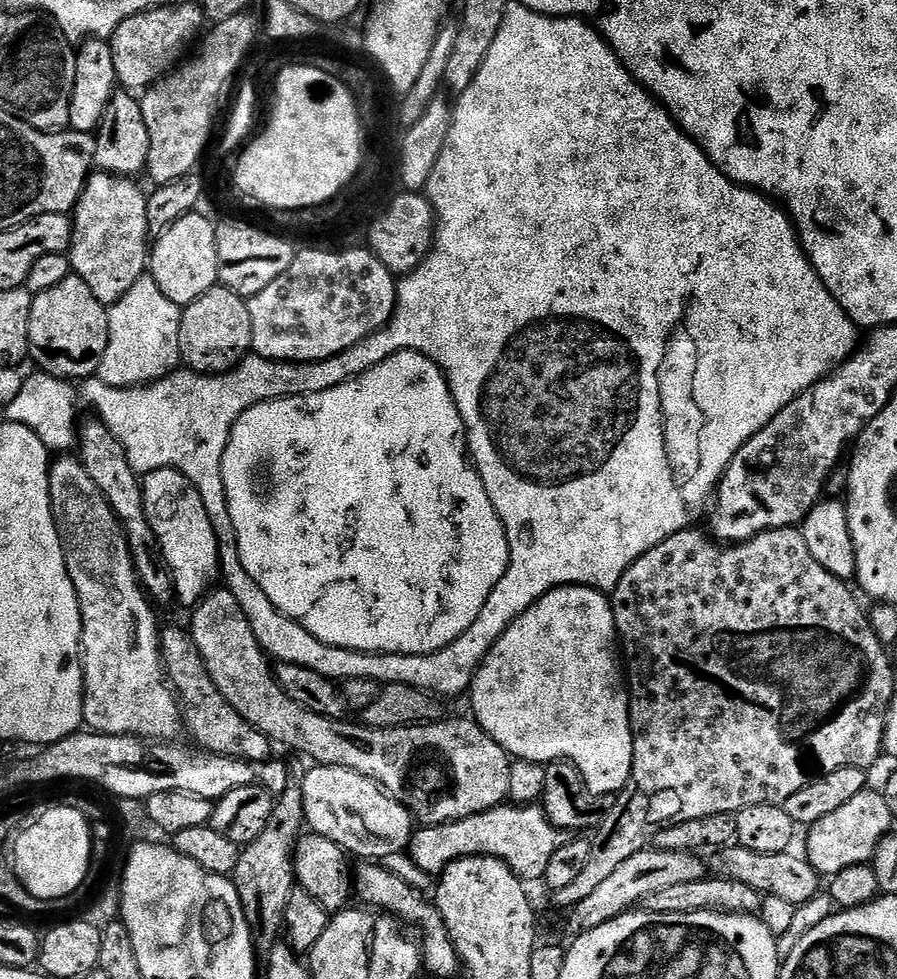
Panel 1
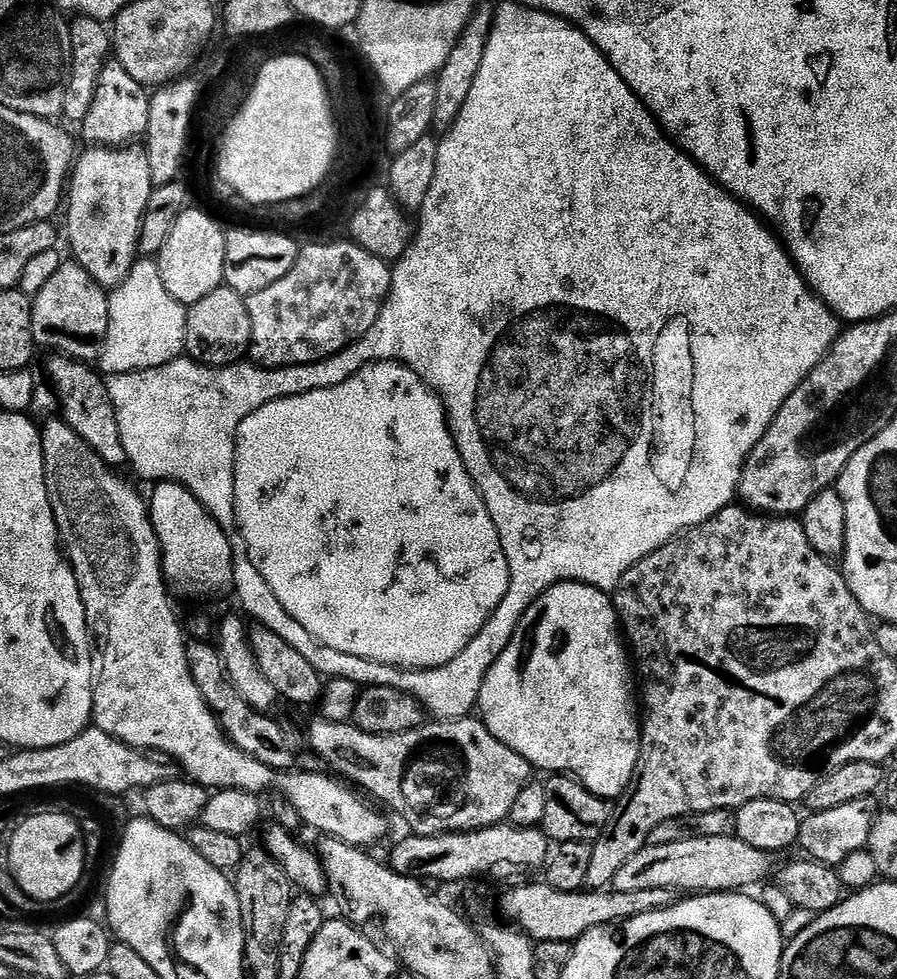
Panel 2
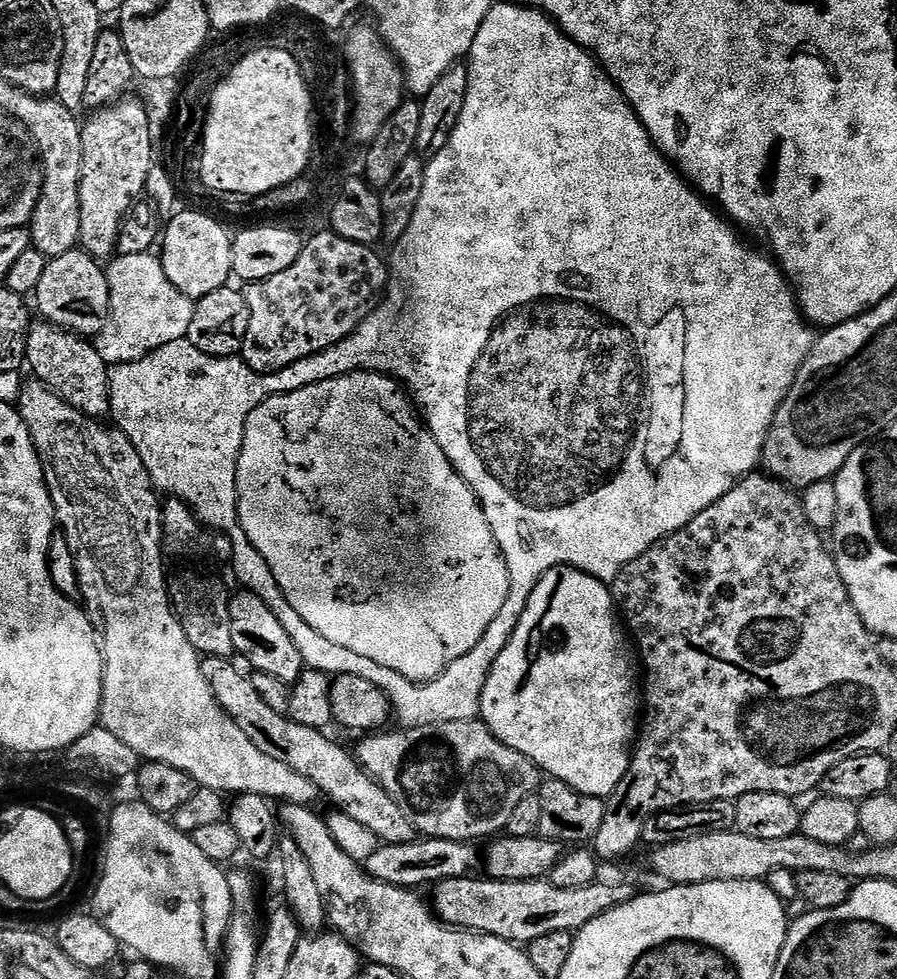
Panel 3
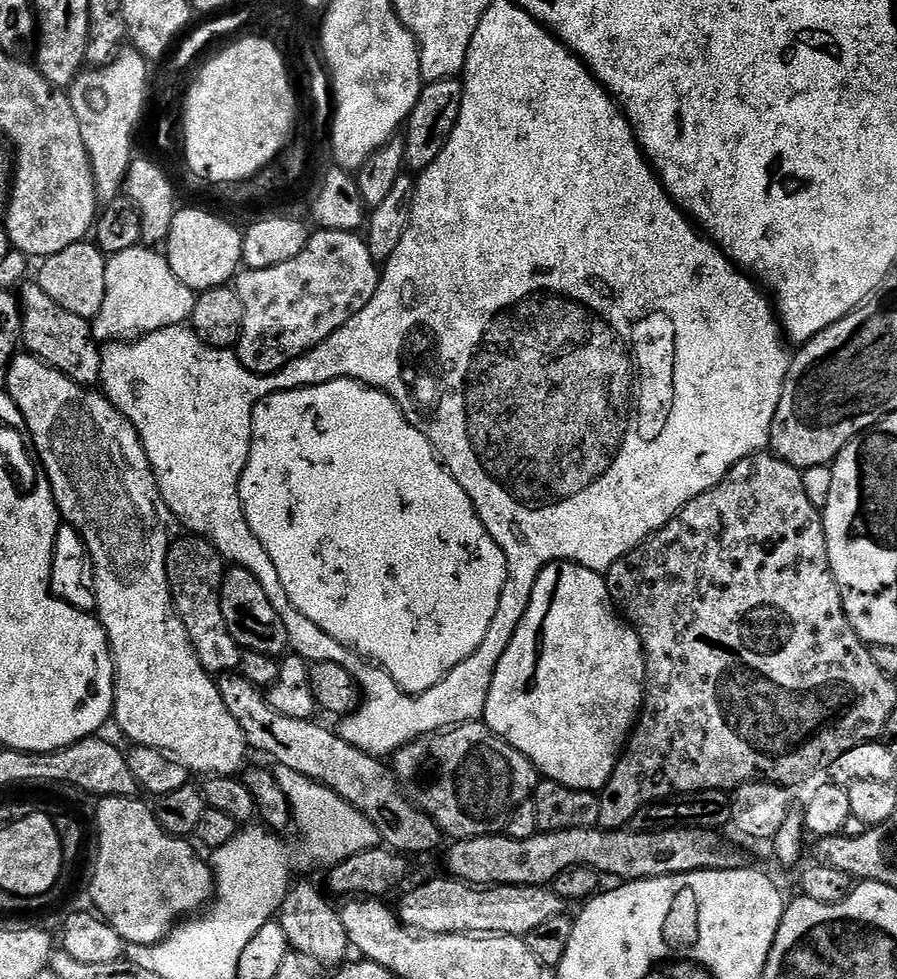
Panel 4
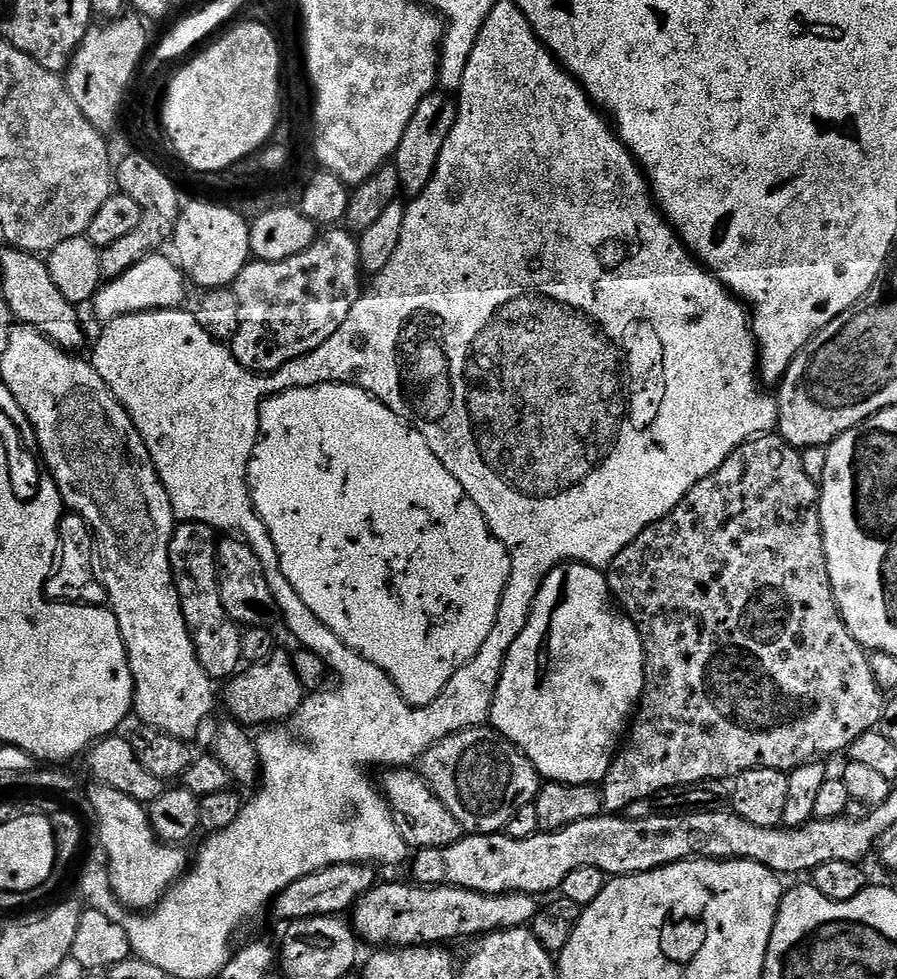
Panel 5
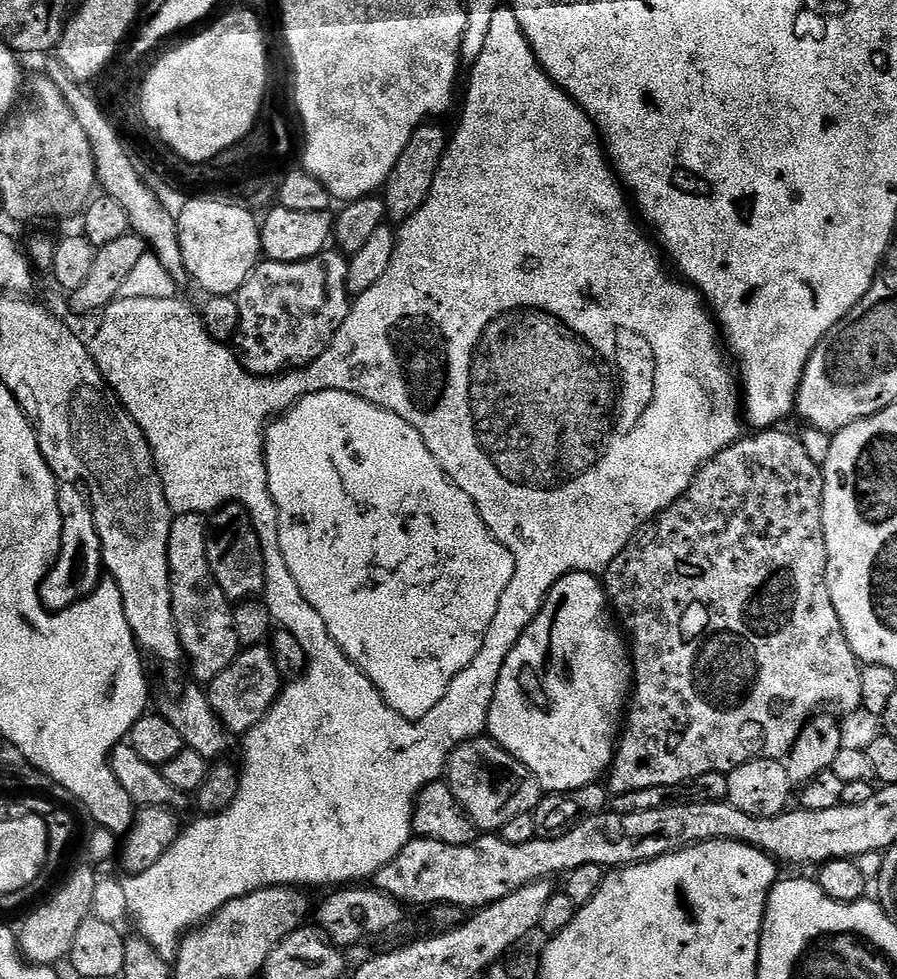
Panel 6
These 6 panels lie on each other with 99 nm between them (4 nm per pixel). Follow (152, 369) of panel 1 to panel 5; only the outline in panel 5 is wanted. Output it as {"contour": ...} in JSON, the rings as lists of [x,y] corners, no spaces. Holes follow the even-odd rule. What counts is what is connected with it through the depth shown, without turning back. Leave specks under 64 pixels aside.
{"contour":[[[157,254],[142,258],[138,266],[130,266],[126,274],[114,280],[107,281],[97,292],[90,308],[96,311],[100,322],[114,320],[119,316],[138,314],[139,312],[158,312],[163,308],[178,308],[185,302],[184,284],[186,277],[180,270],[179,263],[171,255]]]}

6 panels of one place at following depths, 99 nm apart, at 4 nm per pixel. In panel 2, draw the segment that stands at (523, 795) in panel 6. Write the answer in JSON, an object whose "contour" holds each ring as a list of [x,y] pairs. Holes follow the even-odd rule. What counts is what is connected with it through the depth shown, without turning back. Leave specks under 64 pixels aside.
{"contour":[[[316,718],[308,728],[308,744],[333,768],[329,769],[337,777],[351,782],[373,801],[381,800],[376,802],[385,809],[393,808],[417,836],[472,832],[476,828],[505,823],[518,794],[522,793],[534,776],[534,769],[528,760],[522,758],[522,754],[510,750],[510,746],[506,746],[498,738],[494,738],[494,734],[490,734],[488,727],[479,718],[437,719],[435,722],[425,722],[421,728],[415,728],[406,734],[389,736],[366,734],[351,722],[332,724],[329,720]]]}

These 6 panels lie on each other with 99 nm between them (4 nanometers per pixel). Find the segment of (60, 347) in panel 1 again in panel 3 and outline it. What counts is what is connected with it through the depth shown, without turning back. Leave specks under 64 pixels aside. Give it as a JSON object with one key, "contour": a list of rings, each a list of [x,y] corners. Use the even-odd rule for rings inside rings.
{"contour":[[[83,250],[51,257],[42,273],[42,282],[36,287],[34,308],[48,323],[57,324],[68,332],[85,338],[99,336],[108,324],[110,314],[110,286],[105,265]]]}

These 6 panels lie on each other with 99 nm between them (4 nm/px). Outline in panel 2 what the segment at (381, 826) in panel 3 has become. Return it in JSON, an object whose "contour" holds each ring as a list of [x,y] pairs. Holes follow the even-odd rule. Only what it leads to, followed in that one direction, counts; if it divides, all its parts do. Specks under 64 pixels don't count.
{"contour":[[[211,643],[208,644],[188,644],[188,665],[198,690],[202,690],[202,698],[206,698],[233,746],[266,766],[277,770],[283,769],[286,733],[275,719],[271,720],[271,715],[254,710],[240,697],[238,690],[234,690],[234,686],[228,681],[228,675],[224,673],[219,651]]]}

